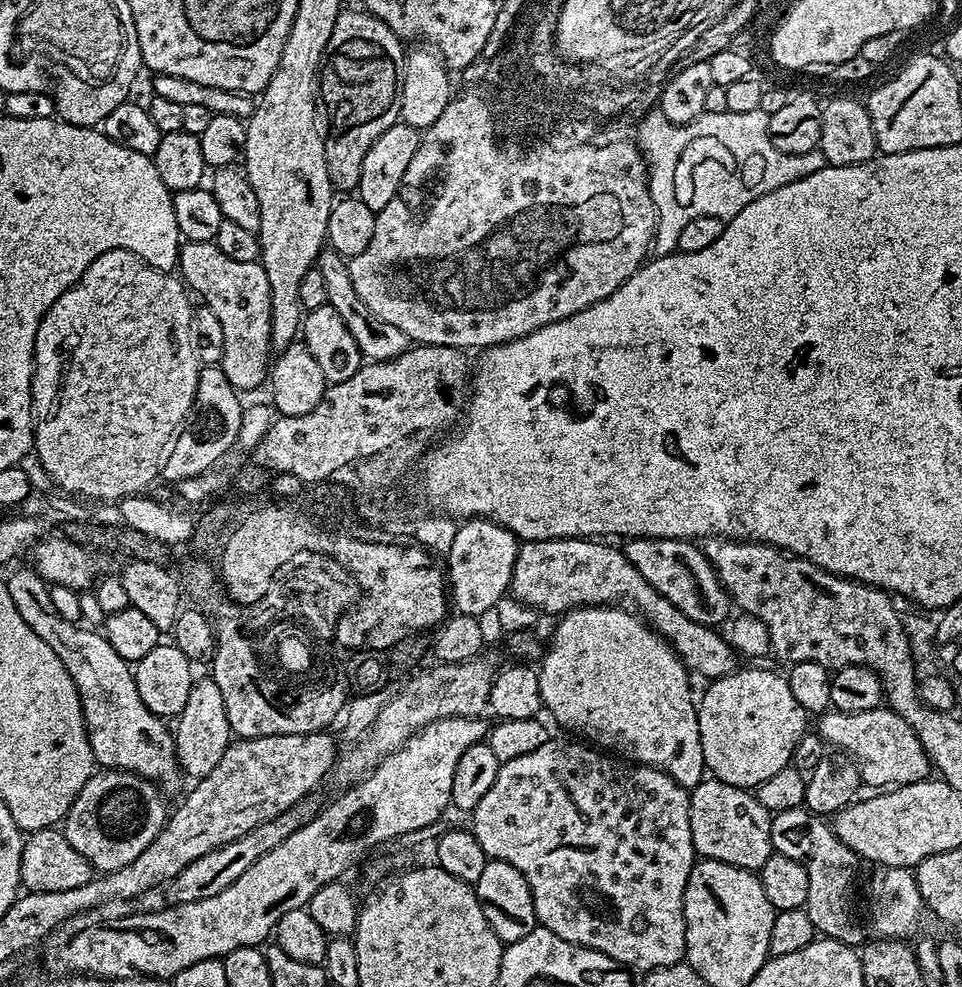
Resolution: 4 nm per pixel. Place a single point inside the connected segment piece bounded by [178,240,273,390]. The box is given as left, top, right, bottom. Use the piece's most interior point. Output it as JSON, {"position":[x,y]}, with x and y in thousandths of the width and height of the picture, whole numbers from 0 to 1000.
{"position":[248,297]}

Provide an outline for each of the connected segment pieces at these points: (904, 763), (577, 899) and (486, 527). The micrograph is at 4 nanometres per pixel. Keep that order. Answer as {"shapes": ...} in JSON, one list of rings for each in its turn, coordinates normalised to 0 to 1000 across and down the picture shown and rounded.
{"shapes":[[[[916,715],[914,717],[910,717],[909,719],[900,719],[899,721],[870,721],[868,719],[861,719],[861,722],[858,723],[857,726],[852,729],[852,746],[858,750],[861,754],[866,754],[866,759],[872,760],[874,763],[880,764],[885,766],[886,771],[892,776],[892,780],[894,781],[895,791],[899,795],[902,794],[903,799],[906,800],[926,800],[938,794],[949,794],[950,792],[954,792],[955,790],[964,790],[967,786],[967,775],[965,772],[965,765],[960,763],[960,757],[958,756],[958,752],[954,752],[954,748],[950,744],[950,740],[945,734],[942,733],[940,728],[937,727],[933,723],[929,723],[926,717],[922,715]]],[[[571,748],[552,764],[547,764],[544,768],[534,768],[534,772],[520,775],[518,788],[514,788],[514,796],[509,796],[509,801],[502,806],[501,813],[497,813],[497,817],[489,824],[489,831],[491,831],[489,841],[497,849],[505,866],[512,871],[530,873],[530,877],[534,877],[545,887],[555,910],[558,933],[576,946],[580,946],[580,950],[594,956],[603,956],[606,960],[616,960],[654,983],[662,983],[661,981],[677,983],[708,976],[712,972],[711,951],[713,950],[711,907],[717,881],[725,870],[717,849],[716,799],[701,792],[688,780],[672,778],[656,772],[646,772],[610,753],[603,753],[589,754],[586,750]]],[[[486,525],[475,534],[471,552],[465,559],[464,588],[468,593],[468,608],[474,611],[473,619],[480,624],[502,625],[502,620],[510,621],[519,607],[532,595],[532,578],[536,568],[538,545],[530,537],[511,527]]]]}

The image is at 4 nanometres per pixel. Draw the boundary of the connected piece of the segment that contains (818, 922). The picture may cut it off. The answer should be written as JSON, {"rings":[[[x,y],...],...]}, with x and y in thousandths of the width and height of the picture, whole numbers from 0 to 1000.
{"rings":[[[835,817],[808,823],[802,827],[801,855],[804,862],[838,876],[841,887],[841,905],[837,920],[849,945],[877,957],[893,959],[900,948],[890,938],[886,926],[888,886],[894,870],[890,863],[869,848],[866,838],[856,829]]]}

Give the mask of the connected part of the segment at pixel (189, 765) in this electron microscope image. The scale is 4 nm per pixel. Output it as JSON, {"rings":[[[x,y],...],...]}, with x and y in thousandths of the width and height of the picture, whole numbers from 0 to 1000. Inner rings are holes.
{"rings":[[[219,687],[205,688],[200,694],[198,705],[185,725],[182,726],[181,749],[183,751],[183,773],[186,781],[199,788],[207,788],[218,784],[231,764],[235,764],[237,755],[241,753],[241,737],[235,732],[235,711],[231,711],[231,699]]]}

